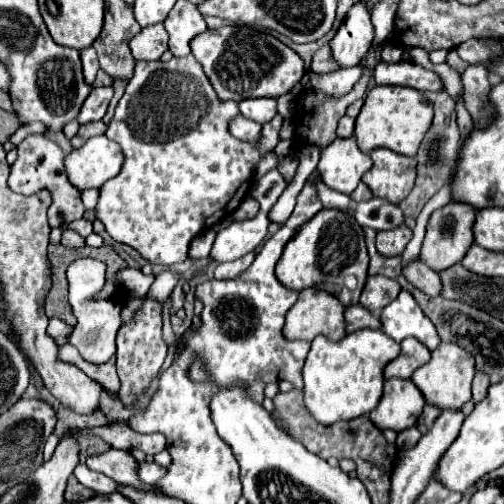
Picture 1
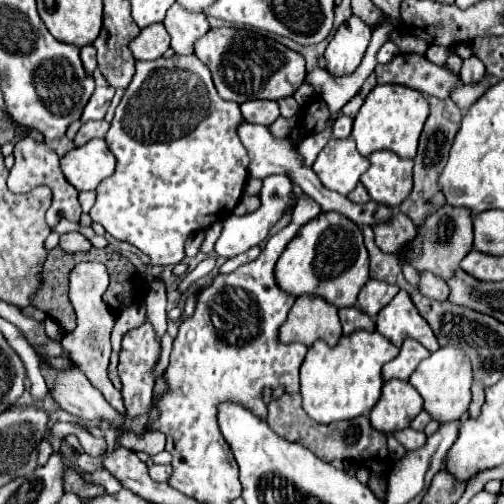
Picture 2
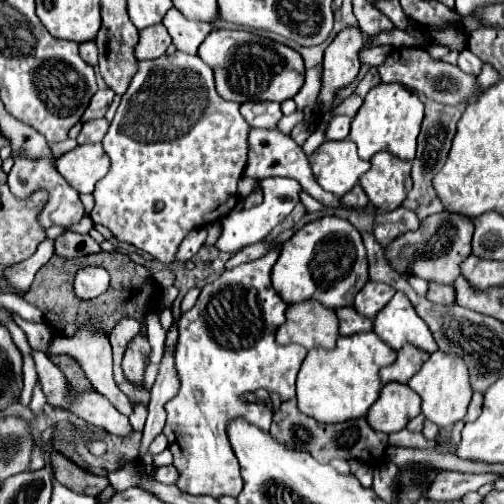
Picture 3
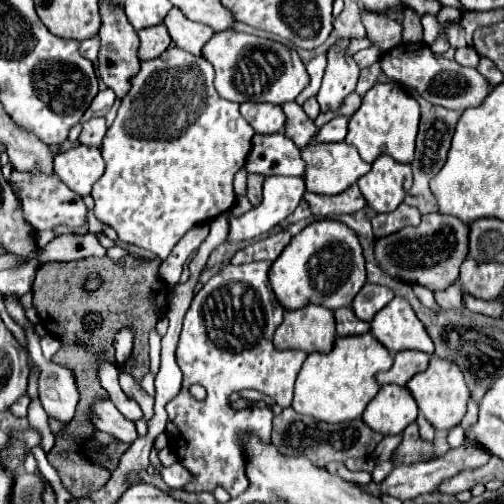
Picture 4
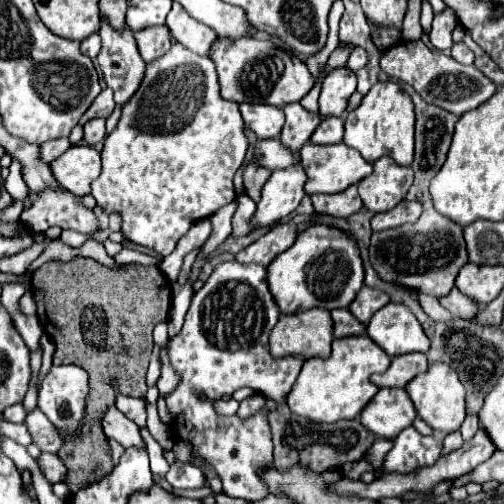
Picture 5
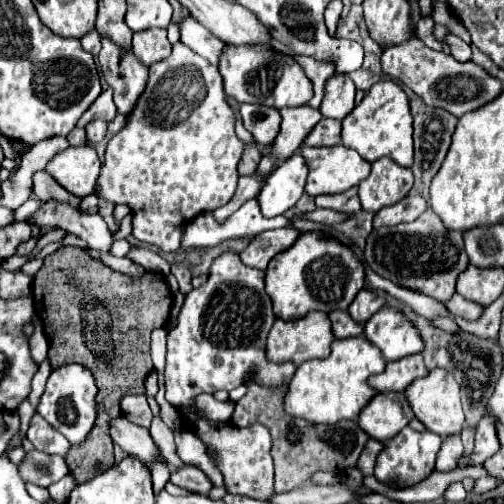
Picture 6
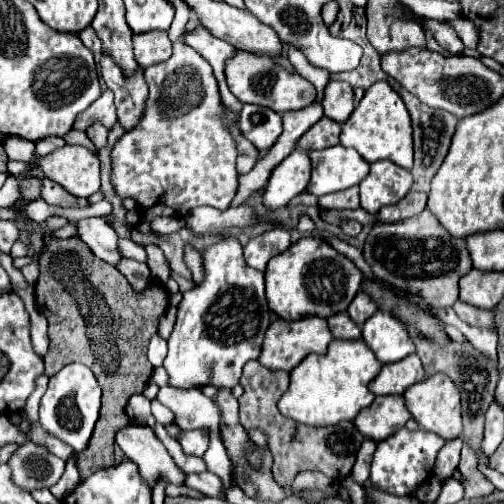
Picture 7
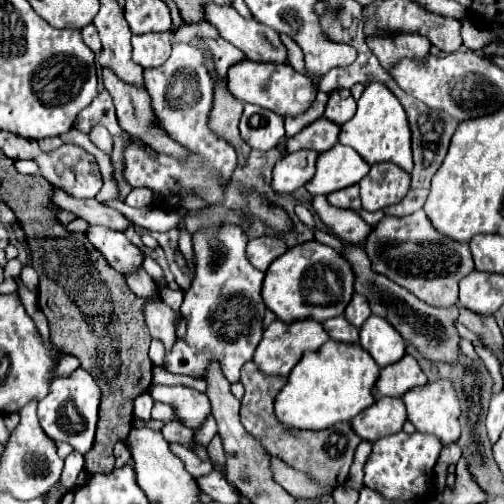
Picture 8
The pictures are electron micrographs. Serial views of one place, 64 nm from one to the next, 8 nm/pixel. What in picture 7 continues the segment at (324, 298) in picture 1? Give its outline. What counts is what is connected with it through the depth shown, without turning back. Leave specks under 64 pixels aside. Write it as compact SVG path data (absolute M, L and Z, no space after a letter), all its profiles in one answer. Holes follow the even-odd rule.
M302 318L296 322L286 322L286 320L276 320L270 324L266 338L264 338L264 348L260 354L260 364L264 364L268 370L294 370L308 354L324 354L328 344L332 340L332 332L328 328L326 318Z

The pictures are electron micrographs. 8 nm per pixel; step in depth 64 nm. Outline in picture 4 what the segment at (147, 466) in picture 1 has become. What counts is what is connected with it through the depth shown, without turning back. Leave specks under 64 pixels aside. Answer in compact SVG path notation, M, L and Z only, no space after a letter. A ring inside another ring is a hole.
M178 462L168 468L162 468L160 474L162 474L162 480L168 484L168 488L182 488L190 480L188 470L182 468Z

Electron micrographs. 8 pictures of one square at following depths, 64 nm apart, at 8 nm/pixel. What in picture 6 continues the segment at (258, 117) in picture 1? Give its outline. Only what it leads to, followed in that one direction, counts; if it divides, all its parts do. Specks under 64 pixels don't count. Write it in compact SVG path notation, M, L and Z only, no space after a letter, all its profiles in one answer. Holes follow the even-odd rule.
M240 104L240 116L242 116L246 130L254 134L260 146L272 144L272 140L280 132L282 116L276 108L258 106L258 104Z

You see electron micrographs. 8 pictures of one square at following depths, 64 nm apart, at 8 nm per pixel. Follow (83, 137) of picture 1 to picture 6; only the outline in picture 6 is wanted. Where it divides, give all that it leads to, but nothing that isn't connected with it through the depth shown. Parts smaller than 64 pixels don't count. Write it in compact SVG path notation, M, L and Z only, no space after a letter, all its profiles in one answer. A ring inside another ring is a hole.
M92 120L92 122L86 126L88 144L100 142L104 136L106 136L106 122L104 122L104 120Z

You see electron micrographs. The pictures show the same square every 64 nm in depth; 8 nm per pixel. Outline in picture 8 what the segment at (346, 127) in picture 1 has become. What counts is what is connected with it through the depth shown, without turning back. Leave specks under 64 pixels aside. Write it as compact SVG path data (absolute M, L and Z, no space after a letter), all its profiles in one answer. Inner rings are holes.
M318 118L316 122L306 126L300 134L286 140L286 152L296 150L326 152L338 142L338 132L340 132L338 124L330 122L328 118Z

